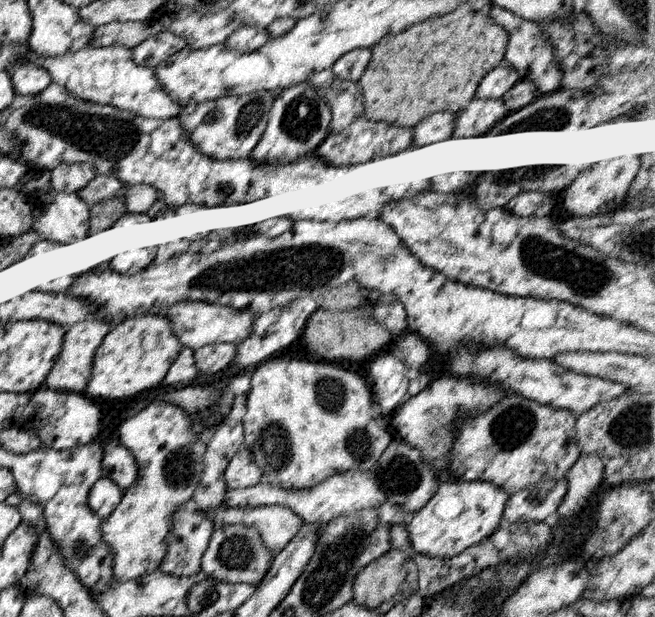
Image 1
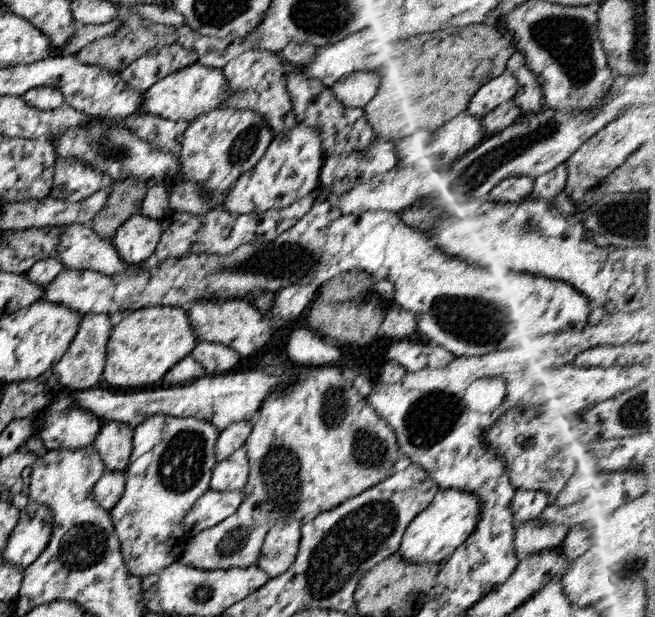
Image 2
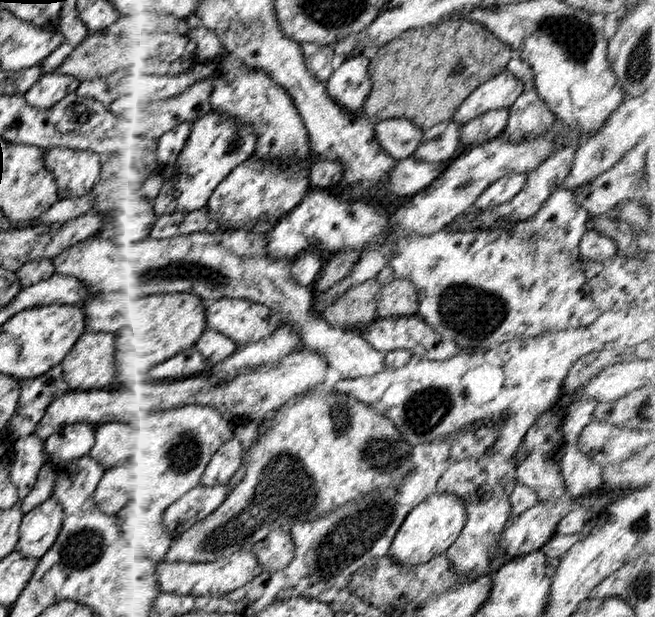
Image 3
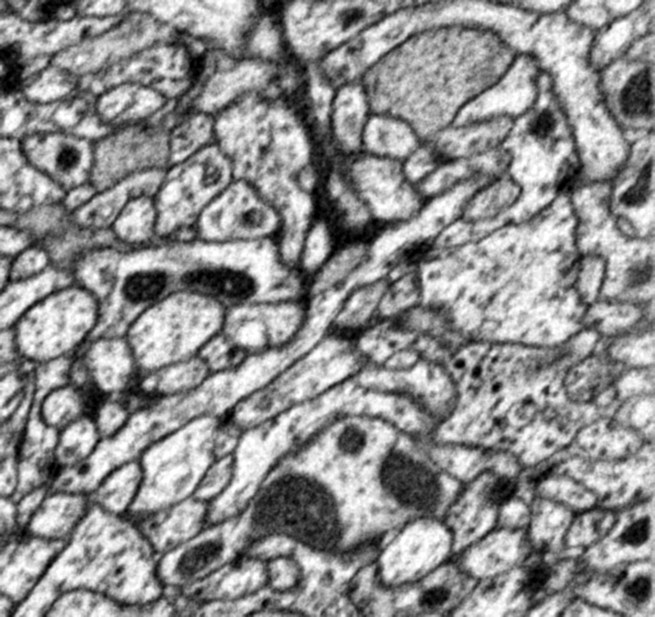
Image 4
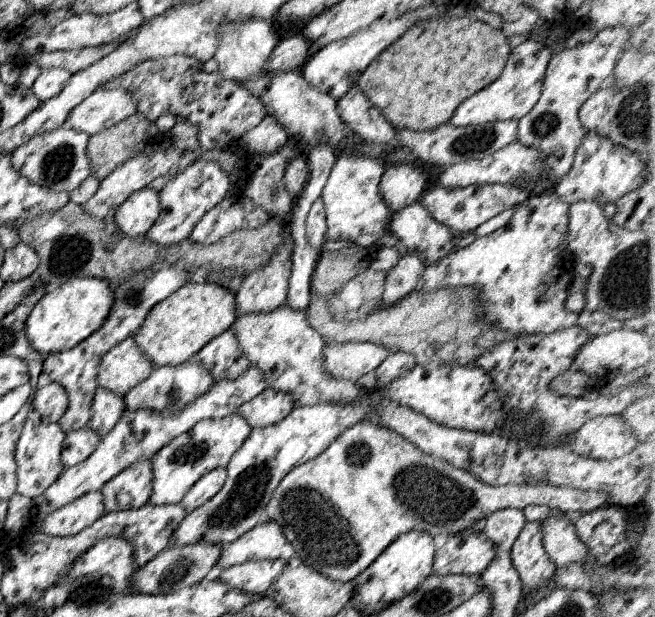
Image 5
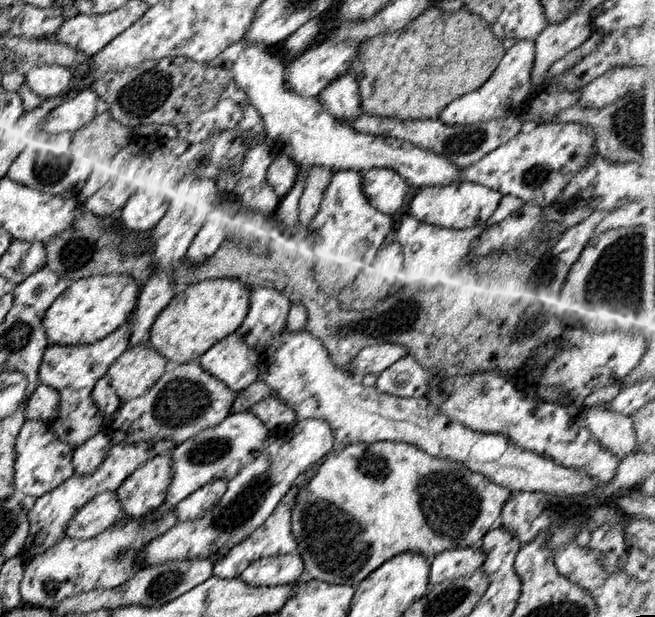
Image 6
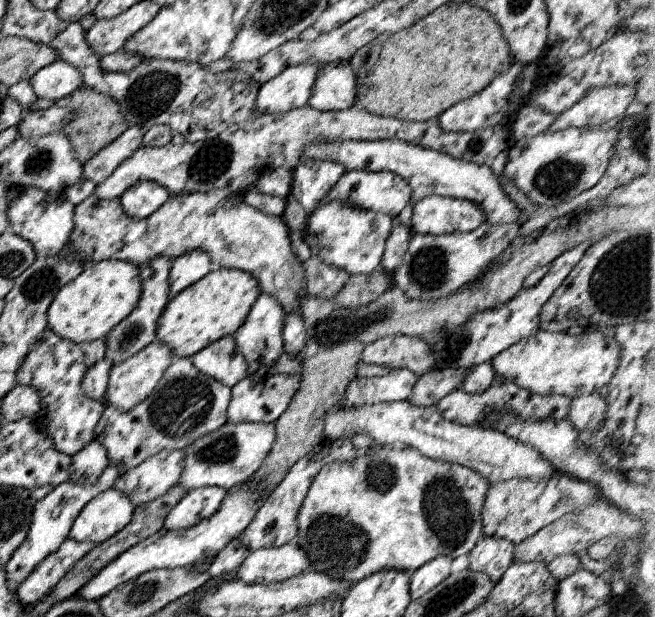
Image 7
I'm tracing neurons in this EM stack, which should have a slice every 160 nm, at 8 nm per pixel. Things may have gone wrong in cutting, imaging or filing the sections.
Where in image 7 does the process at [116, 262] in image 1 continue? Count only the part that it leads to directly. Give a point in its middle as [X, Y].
[141, 200]

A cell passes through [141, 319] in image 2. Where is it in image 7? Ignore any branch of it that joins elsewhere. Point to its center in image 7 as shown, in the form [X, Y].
[212, 308]

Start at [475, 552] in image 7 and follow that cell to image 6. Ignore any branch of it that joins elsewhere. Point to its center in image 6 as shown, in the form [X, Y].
[500, 548]

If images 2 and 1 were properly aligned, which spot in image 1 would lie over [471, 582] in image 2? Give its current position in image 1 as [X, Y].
[472, 591]

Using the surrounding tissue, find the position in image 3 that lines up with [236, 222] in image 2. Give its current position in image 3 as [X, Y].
[234, 211]

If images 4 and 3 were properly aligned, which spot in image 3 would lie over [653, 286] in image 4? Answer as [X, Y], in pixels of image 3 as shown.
[653, 280]

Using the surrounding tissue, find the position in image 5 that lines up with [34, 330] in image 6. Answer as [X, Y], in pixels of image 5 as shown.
[29, 328]

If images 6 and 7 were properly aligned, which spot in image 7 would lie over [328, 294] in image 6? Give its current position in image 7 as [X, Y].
[323, 292]

